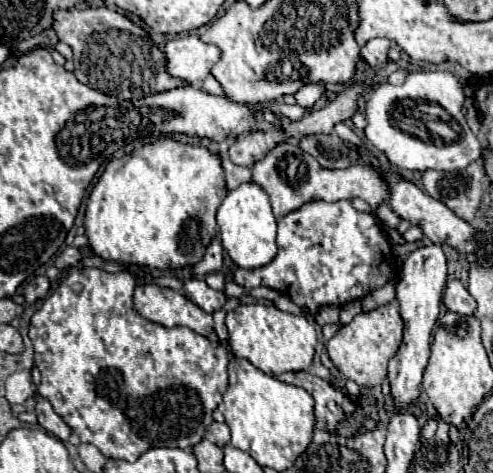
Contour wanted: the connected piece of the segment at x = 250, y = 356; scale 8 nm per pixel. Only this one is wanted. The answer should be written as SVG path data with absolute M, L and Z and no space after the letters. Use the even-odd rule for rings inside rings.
M241 304L233 312L227 312L225 324L229 330L229 346L233 354L237 358L249 360L269 376L279 376L291 370L309 370L313 362L317 334L314 325L309 324L305 316L281 312L279 308L265 304Z

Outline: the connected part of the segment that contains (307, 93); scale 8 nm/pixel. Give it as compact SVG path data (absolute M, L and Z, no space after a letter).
M305 84L297 94L297 104L303 108L313 108L315 102L321 98L321 86L319 84Z

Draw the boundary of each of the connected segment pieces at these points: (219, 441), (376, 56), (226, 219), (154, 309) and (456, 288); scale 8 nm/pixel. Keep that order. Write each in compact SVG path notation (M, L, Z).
M213 422L213 424L207 428L205 438L211 440L213 444L217 444L217 446L223 448L223 446L229 444L229 438L231 438L231 434L229 434L229 426L227 426L225 422Z
M375 38L369 40L363 48L361 48L361 58L371 66L371 68L381 68L389 62L387 52L391 48L391 40L389 38Z
M255 182L241 184L239 188L231 190L225 200L221 202L217 210L217 224L221 230L221 244L231 256L231 260L245 270L255 270L267 266L275 254L277 254L277 242L275 242L275 230L277 220L271 212L269 196L267 192L257 186Z
M141 284L135 288L133 294L135 310L155 324L173 328L173 326L187 326L197 334L207 336L213 332L213 318L211 314L203 312L183 294L161 288L155 284Z
M459 280L447 282L443 302L445 302L447 310L457 312L461 316L473 316L475 314L475 300L471 298L467 288Z

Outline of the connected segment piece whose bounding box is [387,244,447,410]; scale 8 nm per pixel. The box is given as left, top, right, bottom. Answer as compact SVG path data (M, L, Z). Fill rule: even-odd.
M431 244L417 248L409 254L403 264L401 280L397 282L397 300L401 304L401 318L405 322L403 344L399 346L397 354L389 362L389 384L391 384L391 398L397 404L397 410L413 408L419 398L419 386L429 362L429 344L431 344L431 328L441 314L441 296L447 282L447 262L441 246Z

